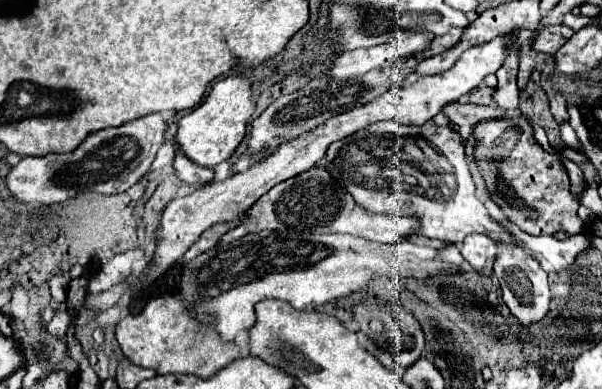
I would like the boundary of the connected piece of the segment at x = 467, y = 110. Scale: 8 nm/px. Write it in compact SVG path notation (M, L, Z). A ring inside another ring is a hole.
M450 103L442 109L446 117L450 119L452 125L458 129L462 127L474 127L480 121L490 121L490 119L504 119L506 111L490 105L462 105L462 103Z

